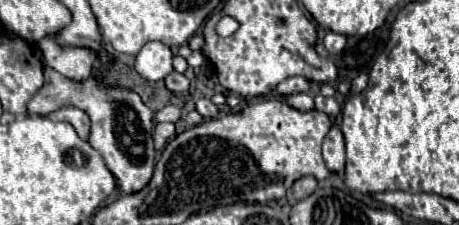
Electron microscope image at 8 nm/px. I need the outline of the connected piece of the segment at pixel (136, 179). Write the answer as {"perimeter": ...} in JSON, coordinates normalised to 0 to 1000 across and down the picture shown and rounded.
{"perimeter":[[[94,298],[98,378],[59,458],[59,493],[72,511],[107,511],[137,476],[168,476],[194,511],[194,636],[220,680],[237,760],[255,787],[268,858],[294,858],[312,840],[338,733],[333,653],[333,493],[307,449],[307,431],[272,387],[224,369],[220,342],[194,342],[185,360],[155,360],[111,298]]]}

